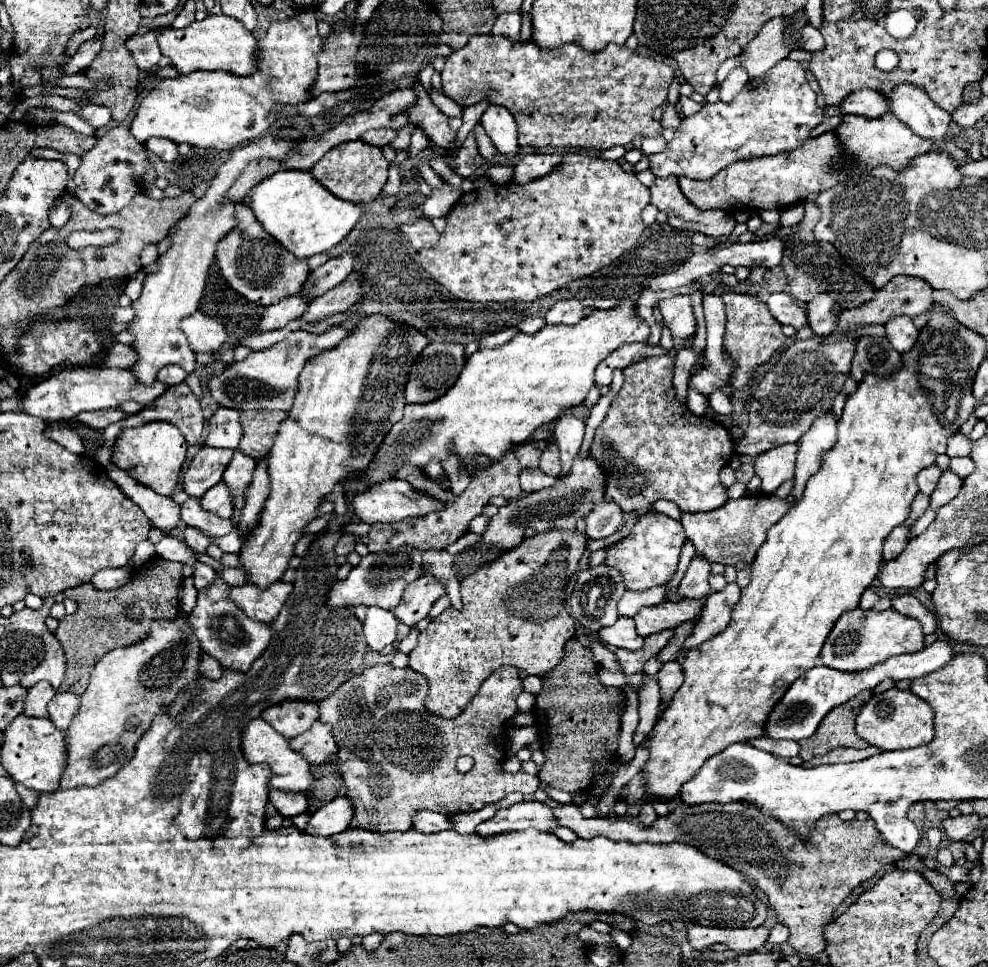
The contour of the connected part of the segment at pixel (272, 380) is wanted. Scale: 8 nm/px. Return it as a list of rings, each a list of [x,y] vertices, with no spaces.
[[[332,326],[322,334],[312,334],[306,330],[290,332],[282,342],[272,348],[252,352],[246,360],[230,362],[220,374],[208,374],[208,390],[212,400],[220,406],[236,410],[290,410],[298,386],[298,374],[308,358],[314,354],[334,348],[348,332],[342,326]]]

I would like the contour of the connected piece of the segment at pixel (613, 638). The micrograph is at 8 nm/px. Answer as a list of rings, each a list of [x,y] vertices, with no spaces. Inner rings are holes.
[[[620,616],[616,624],[600,628],[598,630],[600,642],[618,646],[618,648],[628,648],[628,650],[638,650],[642,646],[642,636],[636,634],[634,630],[634,620],[628,616]]]

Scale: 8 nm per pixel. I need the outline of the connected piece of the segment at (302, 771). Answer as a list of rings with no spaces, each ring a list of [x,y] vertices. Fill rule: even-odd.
[[[256,718],[254,722],[250,722],[246,726],[246,732],[242,734],[242,750],[248,758],[248,762],[266,762],[272,770],[272,778],[270,778],[270,786],[274,786],[276,790],[286,790],[286,792],[308,792],[314,784],[314,774],[312,774],[312,766],[306,762],[306,758],[302,758],[302,754],[294,752],[288,744],[288,740],[278,734],[268,722],[264,722],[262,718]]]

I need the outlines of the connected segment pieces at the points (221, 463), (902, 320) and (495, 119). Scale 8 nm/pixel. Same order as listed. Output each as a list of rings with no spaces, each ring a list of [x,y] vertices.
[[[200,446],[196,456],[192,458],[192,464],[184,474],[184,482],[182,482],[184,490],[190,496],[200,498],[208,488],[212,488],[222,480],[222,474],[230,458],[232,458],[232,450]]]
[[[892,316],[886,322],[886,338],[900,354],[904,354],[914,346],[918,338],[918,328],[914,326],[910,316]]]
[[[490,104],[486,112],[480,118],[486,134],[498,148],[498,152],[506,156],[514,156],[518,152],[518,140],[516,140],[516,126],[512,114],[498,104]]]

